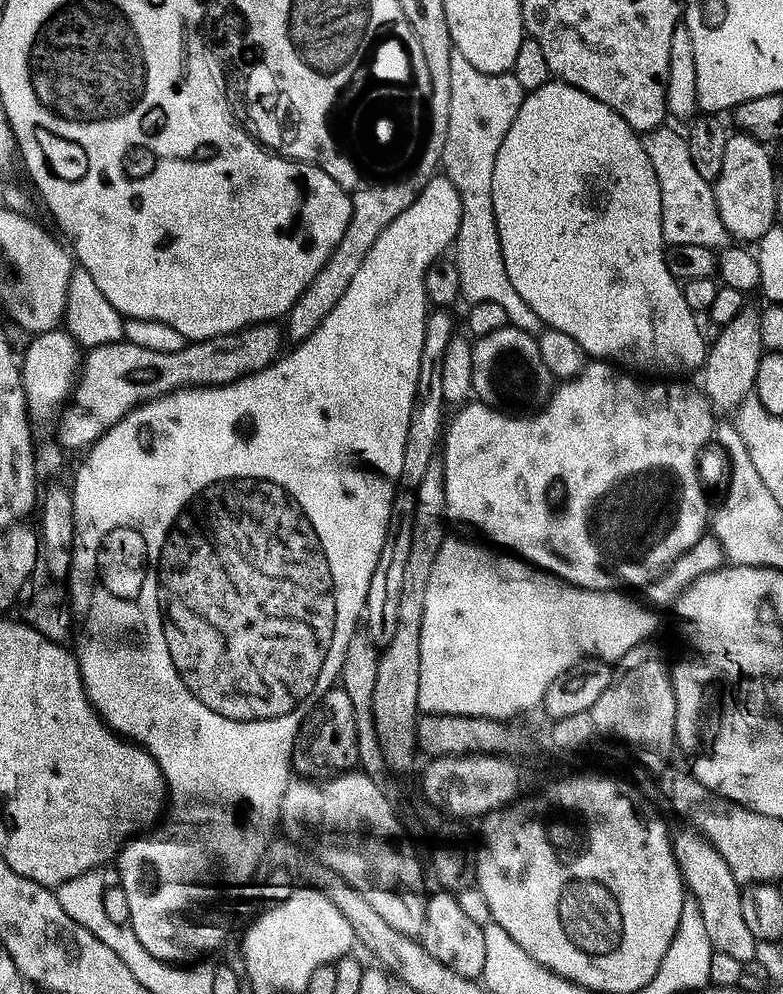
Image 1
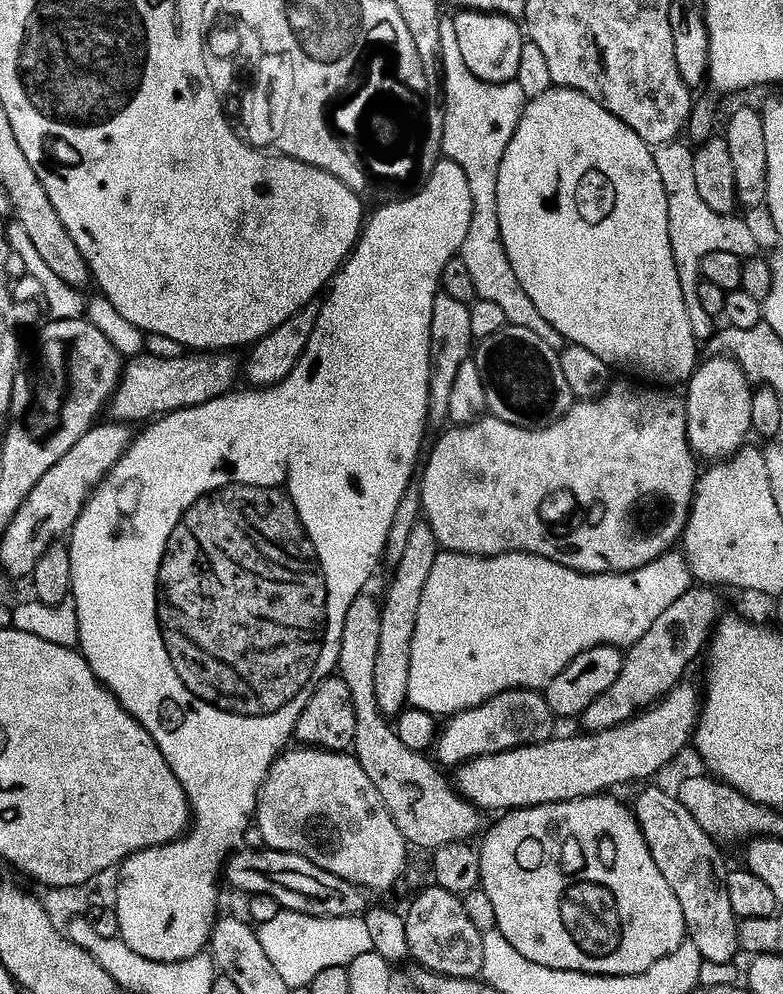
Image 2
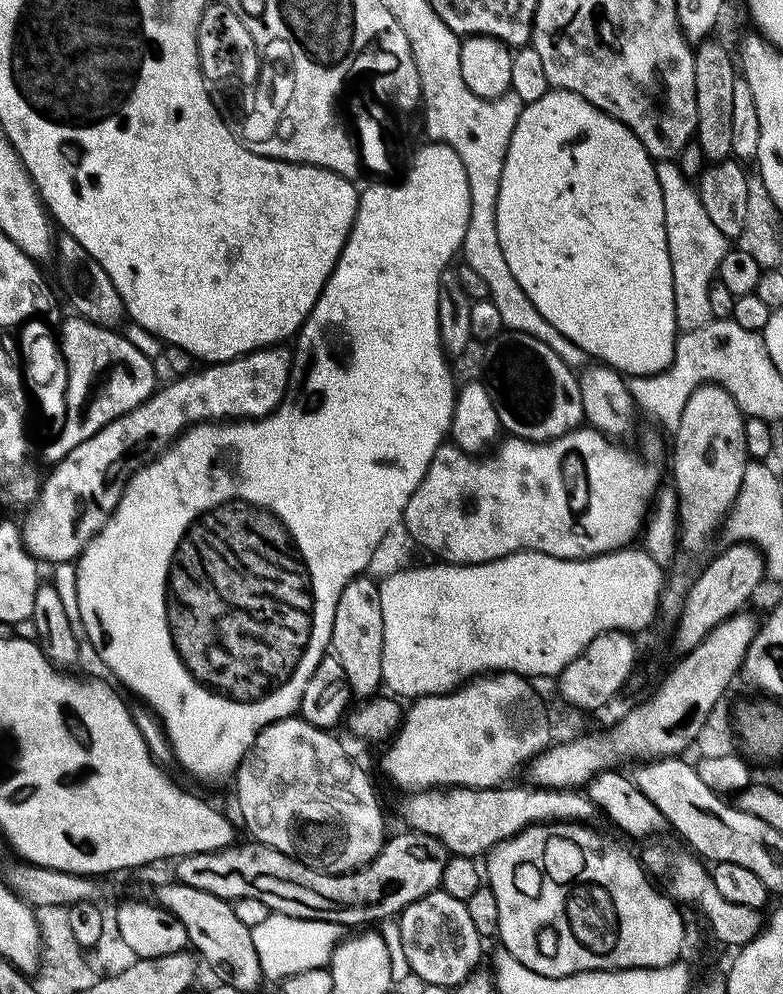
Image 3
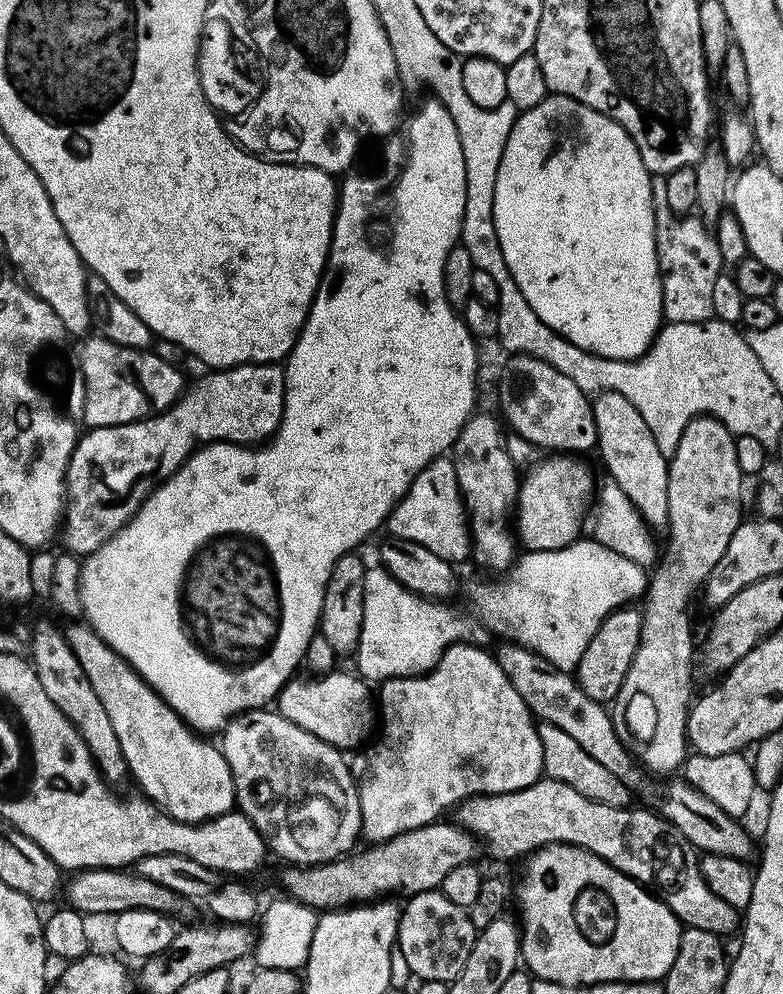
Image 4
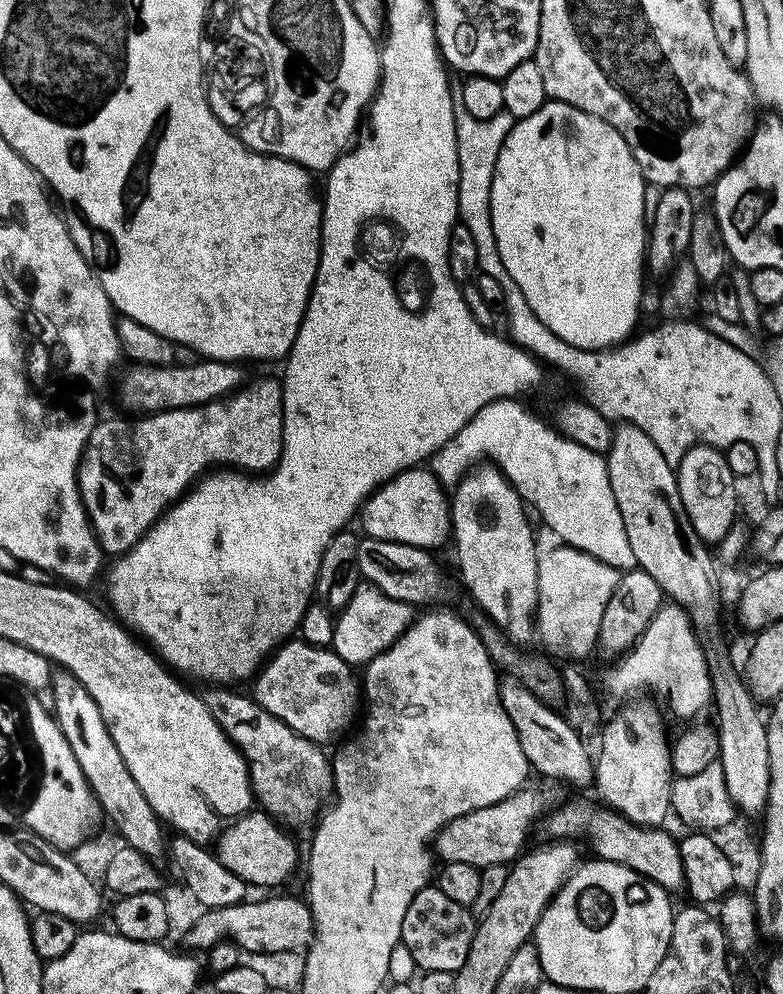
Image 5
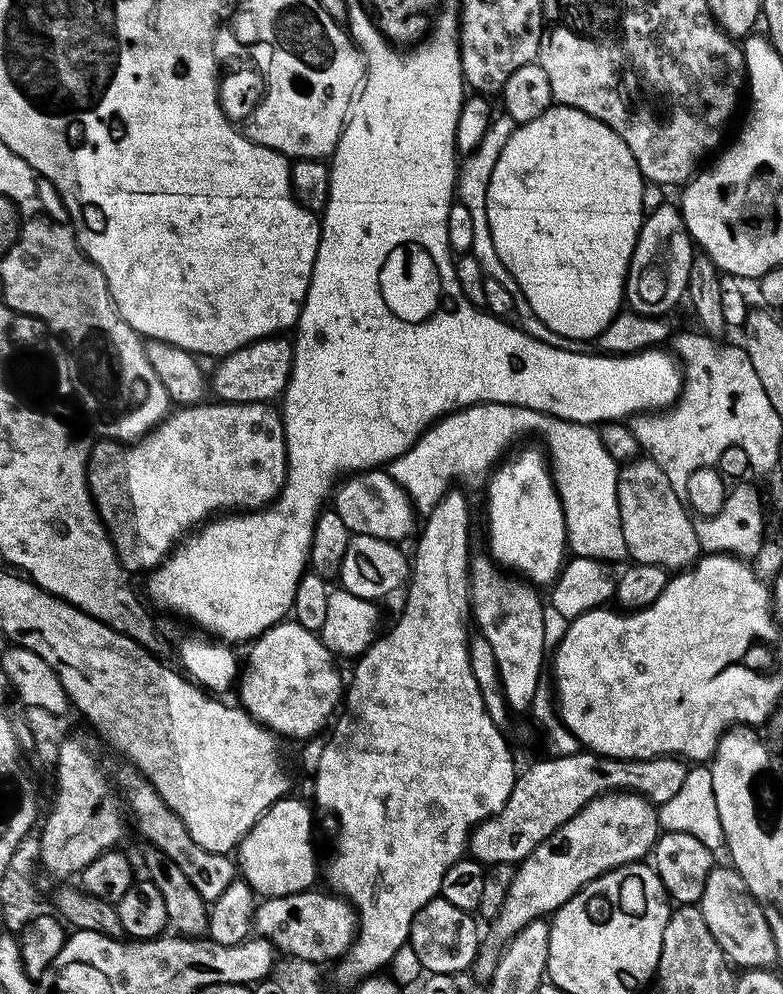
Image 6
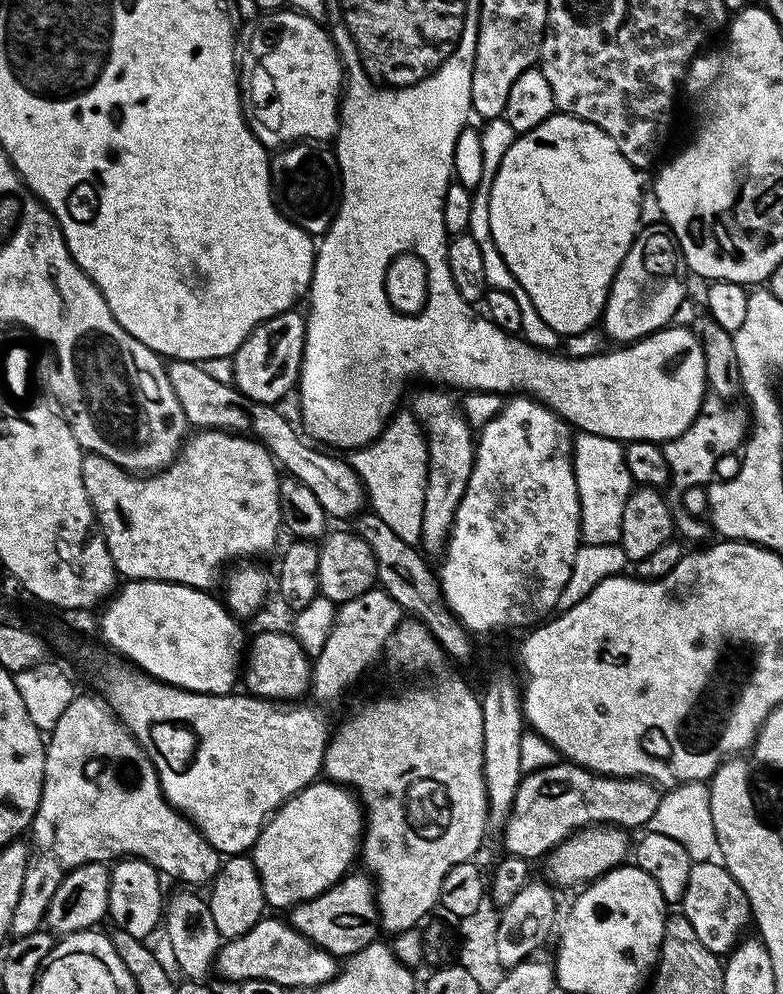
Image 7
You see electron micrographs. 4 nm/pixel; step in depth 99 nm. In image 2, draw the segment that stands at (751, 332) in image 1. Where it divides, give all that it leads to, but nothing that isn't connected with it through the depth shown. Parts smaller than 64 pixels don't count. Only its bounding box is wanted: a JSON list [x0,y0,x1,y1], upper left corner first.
[683,354,754,462]

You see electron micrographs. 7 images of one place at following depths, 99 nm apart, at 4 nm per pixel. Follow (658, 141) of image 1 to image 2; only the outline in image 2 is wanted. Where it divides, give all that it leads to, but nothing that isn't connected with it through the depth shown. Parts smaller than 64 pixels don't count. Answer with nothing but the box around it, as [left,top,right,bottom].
[652,139,757,342]

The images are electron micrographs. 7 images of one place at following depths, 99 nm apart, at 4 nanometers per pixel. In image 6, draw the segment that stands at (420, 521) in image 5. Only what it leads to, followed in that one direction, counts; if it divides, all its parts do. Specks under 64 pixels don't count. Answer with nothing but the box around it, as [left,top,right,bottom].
[334,470,418,542]

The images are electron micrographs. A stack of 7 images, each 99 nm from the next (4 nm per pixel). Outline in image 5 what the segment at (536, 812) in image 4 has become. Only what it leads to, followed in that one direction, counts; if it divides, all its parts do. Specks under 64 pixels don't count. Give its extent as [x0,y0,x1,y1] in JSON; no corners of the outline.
[542,800,684,890]

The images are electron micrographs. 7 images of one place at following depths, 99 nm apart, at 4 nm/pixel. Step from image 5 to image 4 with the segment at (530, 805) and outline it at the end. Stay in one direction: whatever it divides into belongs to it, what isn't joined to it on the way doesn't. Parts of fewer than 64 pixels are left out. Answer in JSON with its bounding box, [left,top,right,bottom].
[280,823,478,910]

